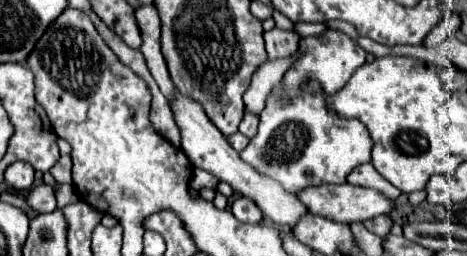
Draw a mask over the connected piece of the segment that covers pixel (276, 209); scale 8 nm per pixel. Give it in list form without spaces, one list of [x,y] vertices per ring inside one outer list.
[[[176,92],[176,100],[172,102],[172,112],[174,112],[174,120],[182,134],[182,152],[190,158],[190,164],[194,168],[202,168],[202,170],[214,174],[218,180],[228,182],[236,194],[242,194],[242,196],[254,200],[254,204],[262,210],[264,218],[278,226],[294,228],[302,220],[302,216],[308,212],[308,208],[304,208],[304,204],[294,194],[280,188],[280,184],[276,184],[276,180],[256,172],[256,168],[246,164],[240,158],[240,154],[228,144],[226,136],[208,120],[208,116],[204,114],[202,106],[196,100],[180,96]]]

